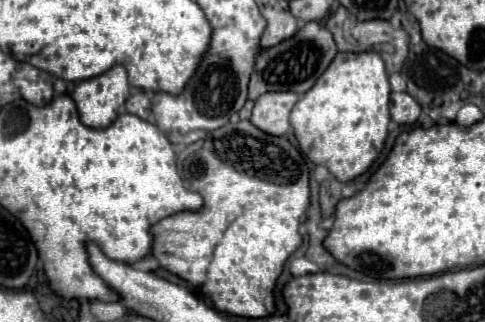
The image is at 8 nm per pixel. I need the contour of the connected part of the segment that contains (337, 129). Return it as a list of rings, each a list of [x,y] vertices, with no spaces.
[[[338,52],[316,84],[290,112],[294,136],[314,164],[322,164],[340,182],[360,176],[378,158],[388,136],[390,82],[378,52]]]

